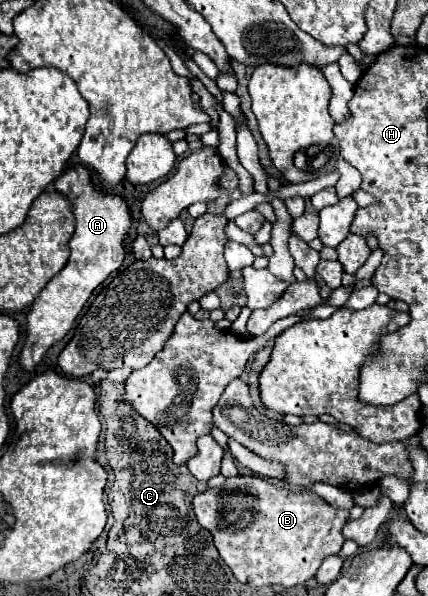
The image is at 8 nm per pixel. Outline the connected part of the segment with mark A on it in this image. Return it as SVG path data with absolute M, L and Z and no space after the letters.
M75 164L65 170L55 180L55 188L73 204L77 224L75 234L69 240L71 256L67 266L41 290L27 316L27 340L19 354L19 364L25 370L33 370L43 354L69 332L91 292L123 264L123 234L131 228L131 214L125 198L97 190L91 182L91 172L85 166Z

